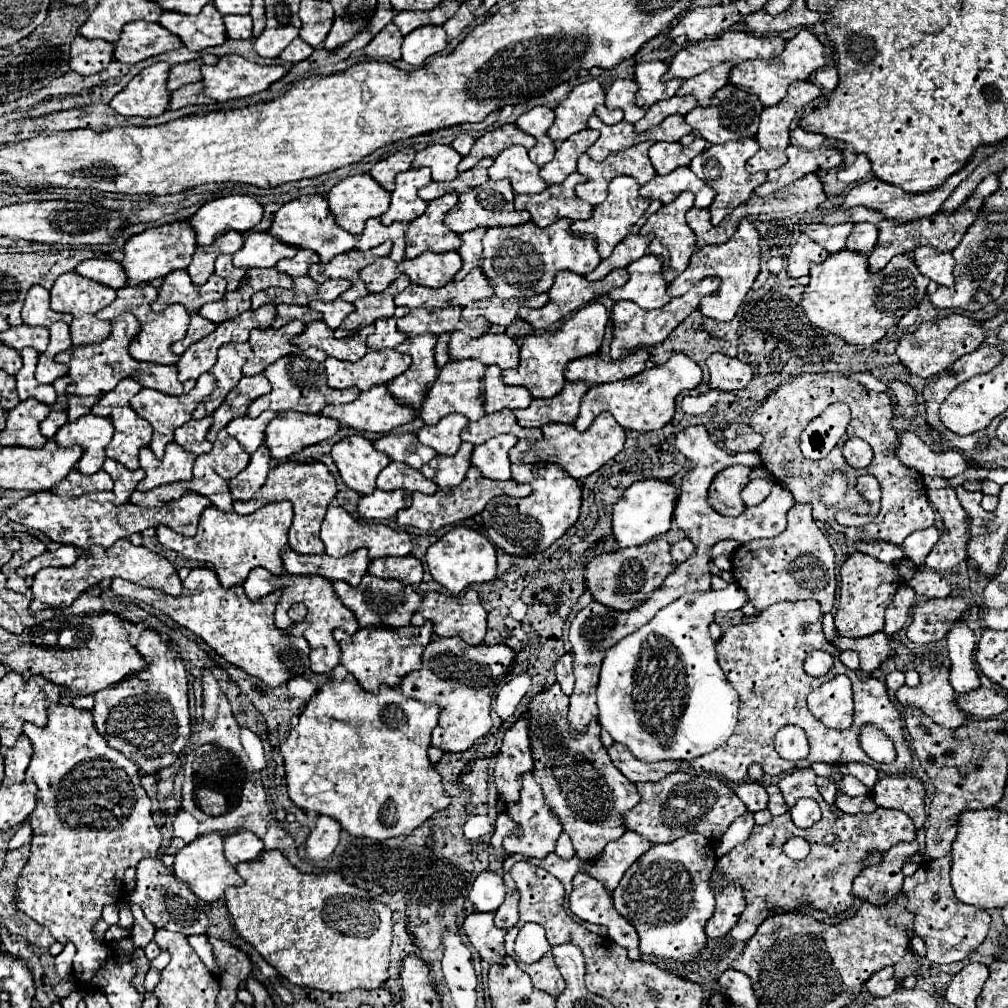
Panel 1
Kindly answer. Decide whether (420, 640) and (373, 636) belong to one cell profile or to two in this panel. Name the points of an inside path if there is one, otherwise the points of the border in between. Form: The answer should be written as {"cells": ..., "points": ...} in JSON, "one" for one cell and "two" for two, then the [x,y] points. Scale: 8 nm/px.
{"cells":"one","points":[[396,643]]}

